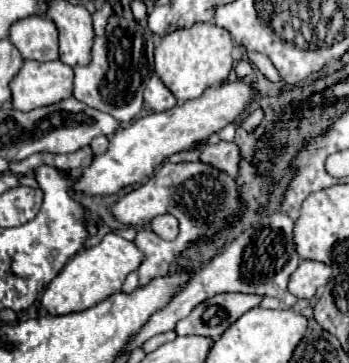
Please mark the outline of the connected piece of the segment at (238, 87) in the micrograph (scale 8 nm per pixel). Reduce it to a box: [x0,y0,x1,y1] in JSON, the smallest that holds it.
[75,80,253,194]

